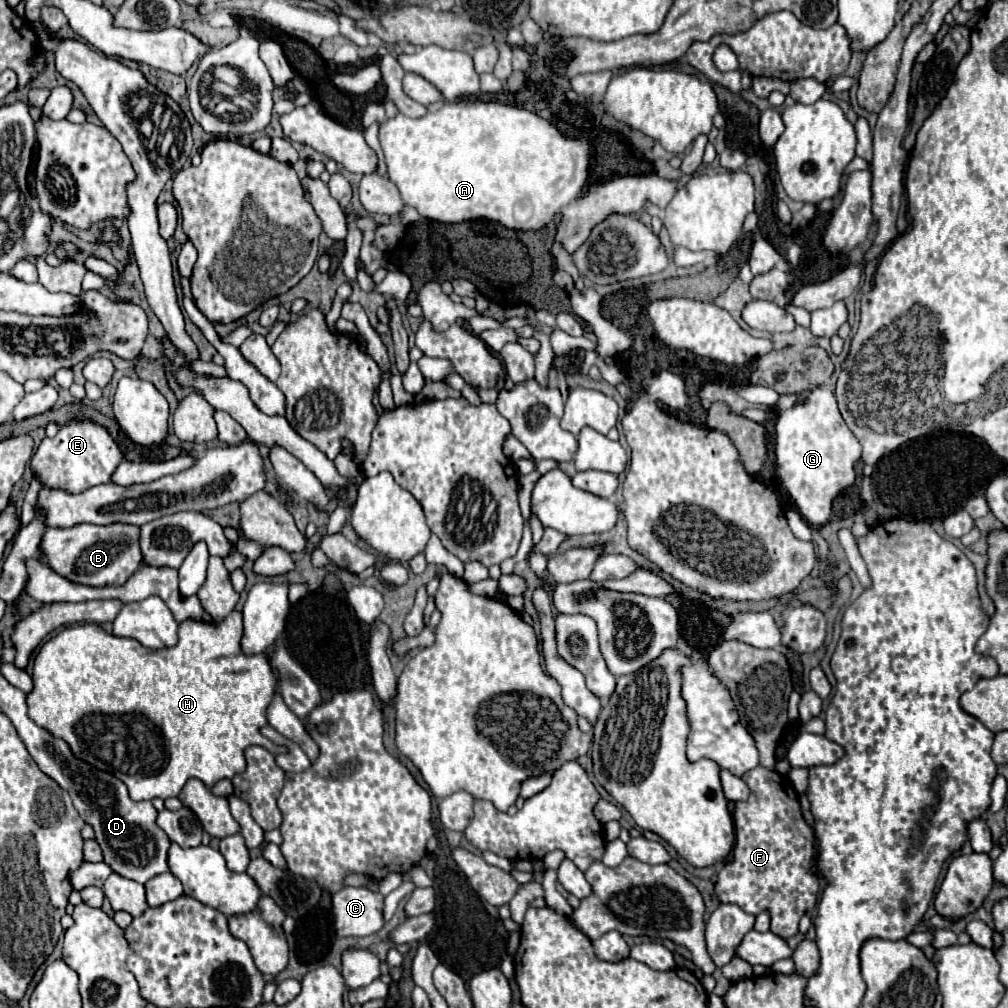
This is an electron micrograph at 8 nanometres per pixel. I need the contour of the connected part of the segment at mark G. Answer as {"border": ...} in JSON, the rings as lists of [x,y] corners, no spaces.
{"border":[[[826,386],[814,388],[812,394],[806,398],[806,402],[804,400],[798,402],[794,394],[780,396],[778,410],[780,410],[780,414],[778,414],[778,422],[776,422],[776,464],[778,464],[776,474],[782,480],[782,484],[786,486],[790,498],[794,500],[794,504],[798,508],[798,512],[812,526],[822,526],[830,518],[832,500],[842,490],[846,490],[846,488],[850,488],[854,484],[854,478],[856,478],[854,464],[860,460],[862,446],[856,440],[856,436],[850,432],[846,422],[842,420],[842,414],[838,412],[836,396]]]}

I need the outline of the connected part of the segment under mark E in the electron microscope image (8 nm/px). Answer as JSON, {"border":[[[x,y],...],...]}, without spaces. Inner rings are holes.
{"border":[[[76,420],[66,426],[60,426],[54,438],[44,438],[30,466],[46,486],[62,488],[76,494],[96,484],[110,482],[110,474],[114,472],[120,460],[124,460],[124,456],[118,444],[110,438],[110,434],[102,426],[86,420]]]}

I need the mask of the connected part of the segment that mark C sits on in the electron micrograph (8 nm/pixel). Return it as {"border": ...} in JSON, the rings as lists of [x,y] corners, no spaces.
{"border":[[[344,886],[332,896],[334,932],[338,938],[344,936],[368,936],[384,926],[382,920],[384,898],[368,888]]]}

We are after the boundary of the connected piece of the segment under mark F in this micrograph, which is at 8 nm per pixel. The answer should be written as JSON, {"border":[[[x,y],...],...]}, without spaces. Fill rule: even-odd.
{"border":[[[758,766],[744,776],[750,788],[750,798],[746,802],[736,802],[734,806],[734,828],[738,822],[738,844],[734,844],[732,848],[732,860],[728,860],[720,870],[714,892],[722,904],[736,904],[748,914],[770,912],[770,932],[780,938],[790,938],[798,934],[800,918],[810,912],[818,902],[820,870],[812,870],[812,864],[818,864],[820,858],[818,838],[814,834],[814,828],[804,820],[798,794],[788,778],[764,766]]]}

